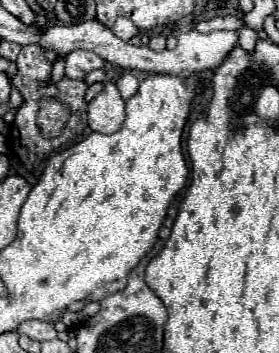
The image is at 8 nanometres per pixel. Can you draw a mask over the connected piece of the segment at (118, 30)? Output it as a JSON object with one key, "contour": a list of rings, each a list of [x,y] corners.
{"contour":[[[118,17],[116,23],[114,23],[114,27],[112,27],[112,33],[116,37],[120,37],[122,41],[130,41],[138,33],[138,29],[134,27],[134,23],[128,17]]]}

